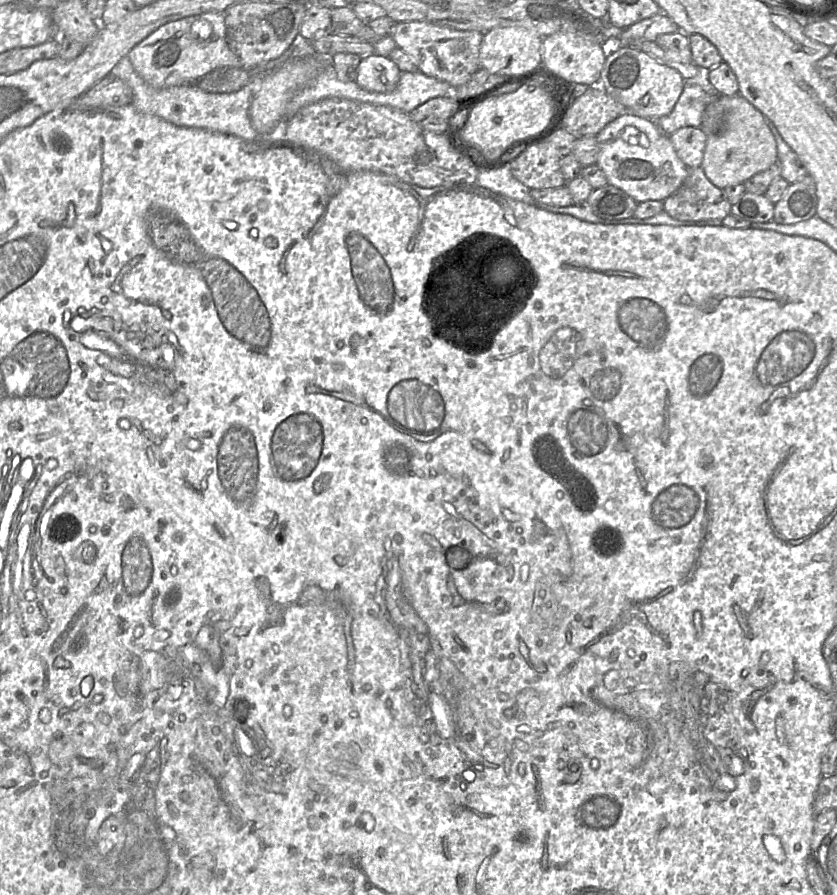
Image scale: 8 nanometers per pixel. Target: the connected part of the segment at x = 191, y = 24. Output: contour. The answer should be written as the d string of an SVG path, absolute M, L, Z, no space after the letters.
M205 12L168 22L133 47L127 57L142 79L156 88L189 84L222 67L241 67L226 40L223 12Z

